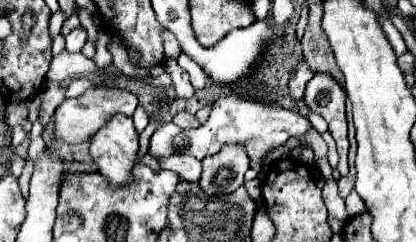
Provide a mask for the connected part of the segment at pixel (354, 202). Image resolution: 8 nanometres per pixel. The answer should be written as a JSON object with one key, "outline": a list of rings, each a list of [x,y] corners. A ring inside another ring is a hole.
{"outline":[[[352,190],[348,196],[346,196],[346,210],[348,210],[348,216],[358,216],[366,210],[362,198]]]}

